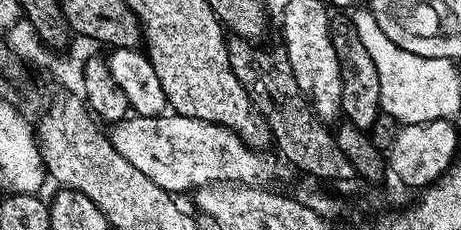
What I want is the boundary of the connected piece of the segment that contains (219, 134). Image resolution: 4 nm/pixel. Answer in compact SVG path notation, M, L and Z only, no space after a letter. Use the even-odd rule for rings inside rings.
M173 113L159 117L128 115L111 126L108 136L115 151L130 165L141 170L159 188L173 193L225 183L264 187L276 175L273 159L247 146L229 127L186 116Z

